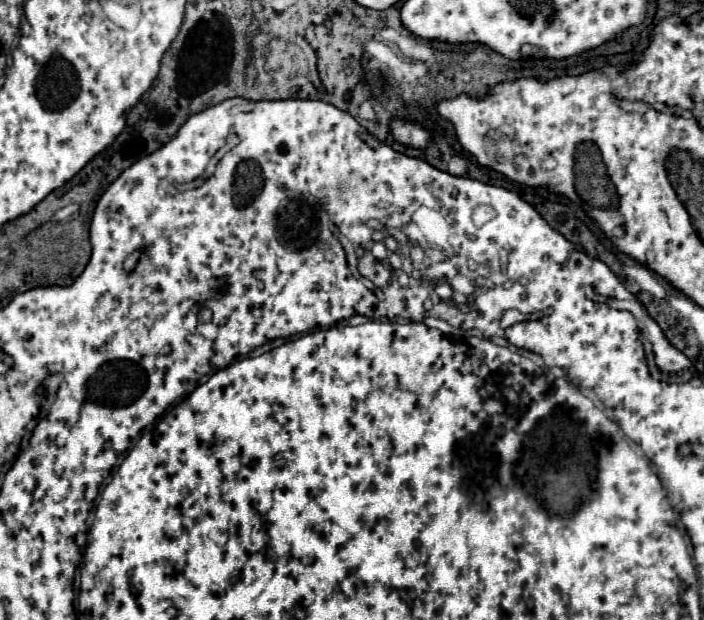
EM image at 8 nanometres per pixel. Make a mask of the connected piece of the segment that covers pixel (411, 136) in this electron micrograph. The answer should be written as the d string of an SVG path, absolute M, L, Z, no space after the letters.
M393 120L391 122L391 134L395 136L395 140L413 146L413 148L425 148L431 142L431 136L427 130L423 130L417 124L409 124L403 120Z

